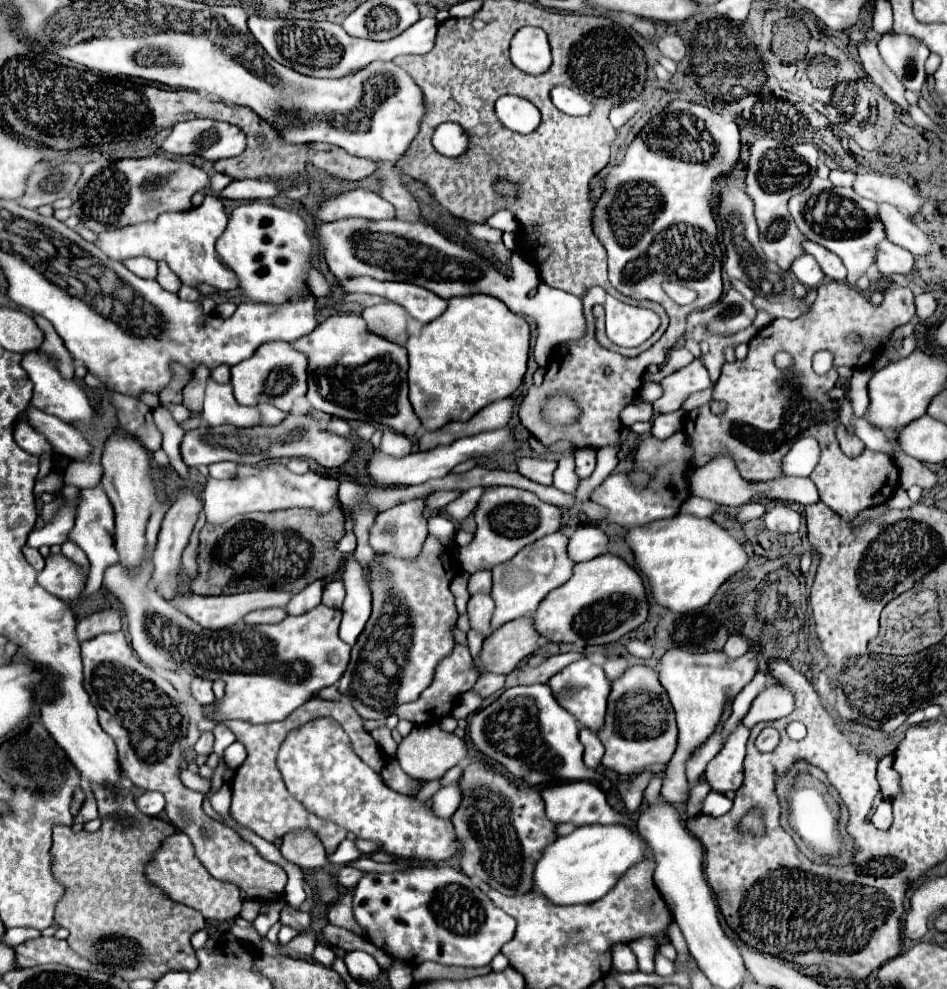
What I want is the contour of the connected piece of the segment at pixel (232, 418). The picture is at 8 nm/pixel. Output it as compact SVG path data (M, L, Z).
M212 377L206 379L204 419L212 427L216 425L234 425L234 427L260 425L258 409L236 403L230 383L222 385L222 383L216 383Z

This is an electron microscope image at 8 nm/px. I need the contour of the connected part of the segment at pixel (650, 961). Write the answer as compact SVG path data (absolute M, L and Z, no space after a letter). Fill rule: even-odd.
M643 937L640 941L630 943L629 947L638 959L638 969L644 973L654 973L654 957L656 957L657 943L650 937Z

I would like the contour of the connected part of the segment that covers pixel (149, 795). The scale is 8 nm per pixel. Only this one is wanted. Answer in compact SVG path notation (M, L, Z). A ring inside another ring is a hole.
M146 791L146 793L142 793L142 795L136 799L136 805L138 805L138 809L140 809L144 815L156 817L156 815L160 815L160 811L164 809L164 797L162 797L162 793Z

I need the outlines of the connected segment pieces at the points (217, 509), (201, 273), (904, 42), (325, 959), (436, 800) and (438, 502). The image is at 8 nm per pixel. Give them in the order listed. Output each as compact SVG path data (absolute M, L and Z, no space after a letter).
M274 465L264 469L258 475L246 477L246 479L208 479L202 501L204 501L204 513L206 521L220 525L226 523L226 519L232 519L234 515L240 513L250 513L250 511L278 511L278 509L290 509L290 507L304 507L304 509L314 509L318 515L326 515L332 507L338 505L338 479L332 477L322 477L314 471L308 471L306 475L294 475L286 467Z
M206 195L200 207L182 211L182 213L162 213L156 217L156 221L146 221L140 225L120 227L116 231L104 231L94 241L96 247L106 253L114 261L122 261L126 257L138 257L146 255L154 261L166 261L166 265L180 277L184 285L198 287L202 283L208 283L216 289L236 289L238 279L230 267L226 267L220 261L220 255L216 253L216 241L226 229L228 217L224 213L222 201L214 195Z
M886 33L882 35L878 49L886 65L902 79L904 87L910 91L920 91L926 81L924 63L930 55L928 47L916 37Z
M316 943L316 949L312 951L312 959L326 965L326 967L332 967L332 961L334 961L334 951L326 945L326 943Z
M454 781L446 787L442 787L434 797L432 797L432 809L436 811L438 817L452 815L458 809L458 803L462 801L462 789L458 785L460 781Z
M436 491L436 493L432 493L432 495L428 497L426 505L428 505L428 507L434 507L434 509L442 509L442 507L446 507L448 503L452 503L460 493L462 493L462 491Z

